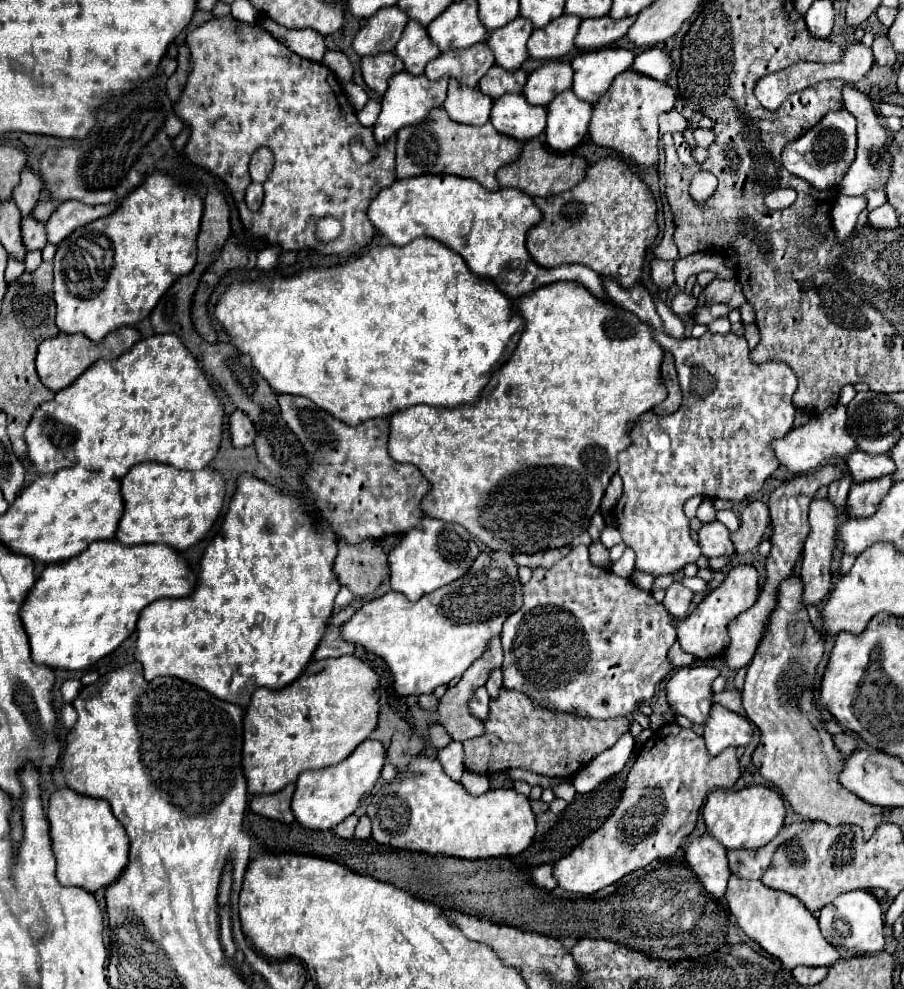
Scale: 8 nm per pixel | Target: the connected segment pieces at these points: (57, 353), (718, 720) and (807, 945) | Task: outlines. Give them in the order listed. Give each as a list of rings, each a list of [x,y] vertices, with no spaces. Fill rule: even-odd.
[[[122,327],[116,333],[108,335],[100,343],[92,343],[84,335],[66,335],[66,333],[60,333],[58,337],[46,339],[38,347],[36,371],[38,371],[38,377],[40,377],[42,385],[56,393],[56,391],[68,387],[68,385],[72,385],[94,361],[98,361],[98,359],[114,359],[116,357],[116,349],[110,347],[110,345],[126,345],[126,351],[130,351],[132,345],[136,345],[136,341],[140,341],[140,333],[138,333],[136,327]]]
[[[714,705],[708,721],[704,723],[704,741],[712,755],[720,755],[726,747],[748,745],[752,735],[754,725],[746,717],[722,705]]]
[[[730,875],[726,901],[742,931],[766,953],[780,959],[786,969],[794,969],[798,965],[830,967],[838,959],[838,951],[822,937],[816,917],[790,893],[770,889],[762,881],[750,881],[738,875]]]

